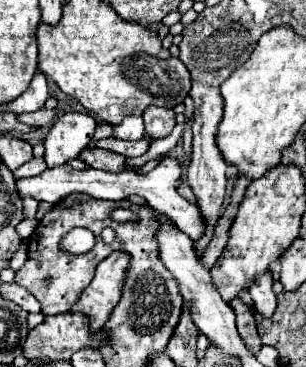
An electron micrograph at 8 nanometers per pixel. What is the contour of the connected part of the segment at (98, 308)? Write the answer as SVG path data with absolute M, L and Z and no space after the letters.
M116 251L98 263L96 275L90 285L82 291L80 299L74 303L72 311L84 313L90 319L90 329L98 331L108 321L112 309L122 297L122 283L126 279L126 267L130 265L130 255L126 251Z

